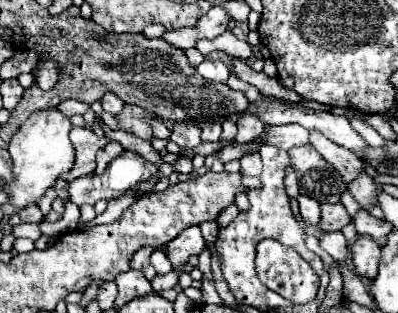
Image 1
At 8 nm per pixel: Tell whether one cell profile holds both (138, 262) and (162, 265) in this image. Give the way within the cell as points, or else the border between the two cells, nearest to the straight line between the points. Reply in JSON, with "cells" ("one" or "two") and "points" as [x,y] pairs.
{"cells":"two","points":[[154,249],[153,254],[151,254],[150,261],[153,265],[153,268],[155,268],[155,270],[157,271],[157,274]]}

